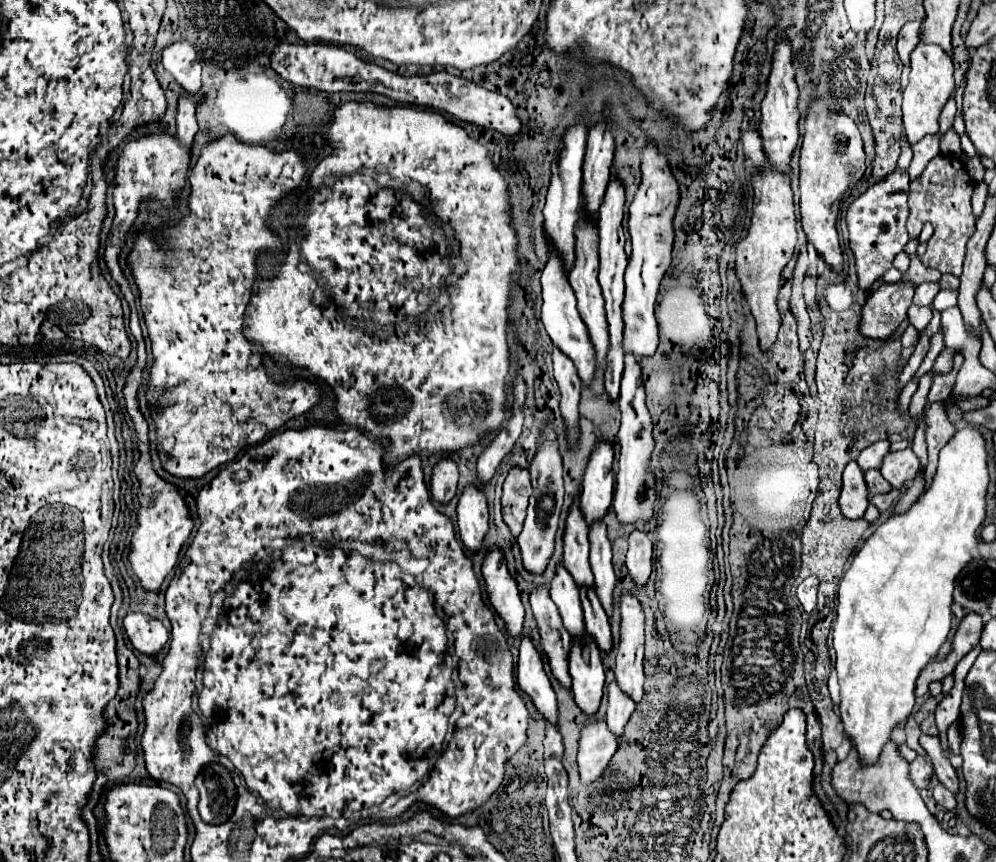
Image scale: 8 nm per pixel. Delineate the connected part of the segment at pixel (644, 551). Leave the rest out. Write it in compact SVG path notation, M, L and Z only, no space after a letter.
M634 529L628 537L628 553L626 553L628 575L632 577L636 587L644 587L652 573L652 541L644 531Z

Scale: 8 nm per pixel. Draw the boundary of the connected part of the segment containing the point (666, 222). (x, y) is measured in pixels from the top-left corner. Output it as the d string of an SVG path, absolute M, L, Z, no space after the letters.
M646 143L642 157L642 185L630 205L628 231L632 237L632 257L626 269L626 293L622 303L622 349L634 355L652 355L658 347L658 323L654 317L654 301L658 295L660 281L670 267L670 253L674 241L672 217L678 203L678 185L672 177L666 157L654 143Z

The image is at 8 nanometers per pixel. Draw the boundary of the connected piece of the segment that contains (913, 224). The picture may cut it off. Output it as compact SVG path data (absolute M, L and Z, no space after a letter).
M938 155L928 163L920 179L910 183L910 217L908 217L908 233L910 237L918 237L918 231L926 221L934 226L934 233L928 241L926 253L920 257L926 267L938 269L940 273L952 273L956 277L962 274L966 255L966 245L975 231L976 218L973 215L971 197L975 189L974 180L962 167L958 157Z

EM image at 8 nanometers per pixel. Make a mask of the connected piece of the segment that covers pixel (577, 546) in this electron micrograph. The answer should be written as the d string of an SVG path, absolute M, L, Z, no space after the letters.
M578 499L574 501L570 515L566 519L566 533L564 533L564 567L570 571L576 587L592 587L594 575L588 563L588 529L578 509Z

